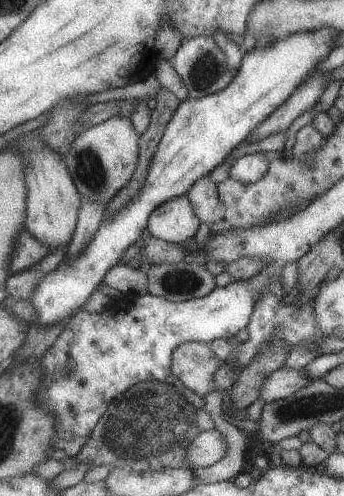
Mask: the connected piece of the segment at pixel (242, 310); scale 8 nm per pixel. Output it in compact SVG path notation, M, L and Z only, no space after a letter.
M267 264L248 280L231 280L224 287L215 287L207 296L180 303L169 302L149 293L131 293L114 299L100 313L88 313L84 307L76 311L60 330L54 344L40 356L42 376L38 380L38 388L34 390L34 406L54 418L53 450L63 450L67 456L74 457L82 449L108 404L118 394L140 382L170 382L171 354L180 344L229 340L246 327L254 302L260 298L260 294L266 293L266 284L274 276L281 276L281 264Z

